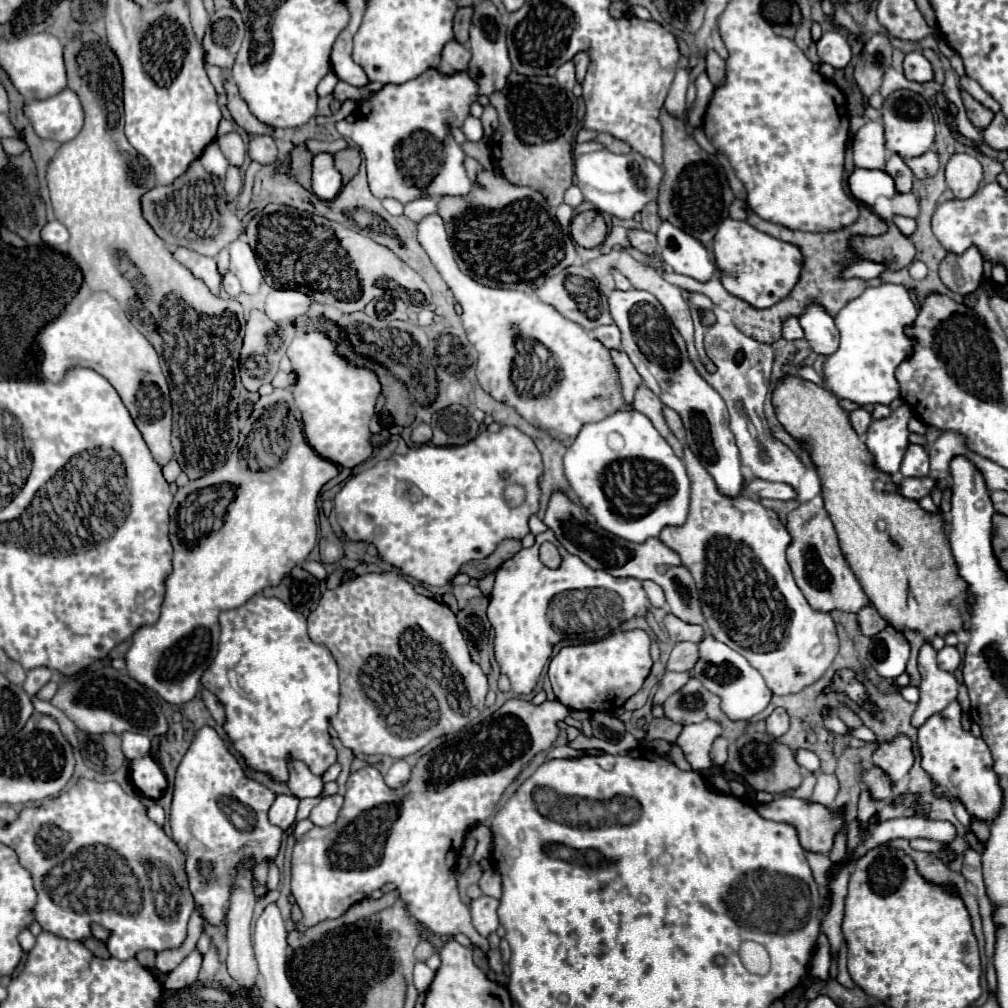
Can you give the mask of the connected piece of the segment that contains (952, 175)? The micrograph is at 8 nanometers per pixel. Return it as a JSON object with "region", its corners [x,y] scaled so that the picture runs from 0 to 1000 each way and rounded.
{"region":[[[948,152],[938,164],[938,182],[948,197],[962,197],[974,182],[974,164],[966,154]]]}

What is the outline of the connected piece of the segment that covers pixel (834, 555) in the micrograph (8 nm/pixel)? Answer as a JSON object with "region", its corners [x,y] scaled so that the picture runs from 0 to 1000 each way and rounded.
{"region":[[[808,493],[800,499],[794,499],[794,503],[784,507],[780,511],[780,527],[786,533],[784,545],[780,545],[780,555],[784,557],[784,564],[788,568],[790,580],[794,582],[806,604],[812,604],[815,608],[825,608],[825,606],[851,608],[855,602],[863,600],[849,570],[845,568],[833,547],[831,533],[817,505],[815,493]]]}

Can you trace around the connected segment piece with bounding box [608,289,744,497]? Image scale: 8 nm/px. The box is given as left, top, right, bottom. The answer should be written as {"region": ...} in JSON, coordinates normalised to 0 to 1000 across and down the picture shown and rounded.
{"region":[[[607,289],[603,295],[605,311],[617,330],[617,346],[623,350],[639,380],[655,394],[655,398],[669,406],[681,426],[681,441],[694,455],[698,465],[706,471],[712,485],[720,493],[732,493],[738,487],[734,469],[734,451],[728,432],[722,424],[722,406],[716,394],[694,374],[681,350],[681,340],[667,324],[659,305],[643,289]]]}

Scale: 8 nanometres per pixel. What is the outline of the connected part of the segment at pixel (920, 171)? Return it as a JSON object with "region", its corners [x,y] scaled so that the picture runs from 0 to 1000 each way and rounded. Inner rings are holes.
{"region":[[[921,150],[915,156],[899,158],[899,164],[903,166],[903,170],[907,172],[909,178],[919,178],[919,176],[929,174],[929,170],[931,170],[931,154],[927,150]]]}

